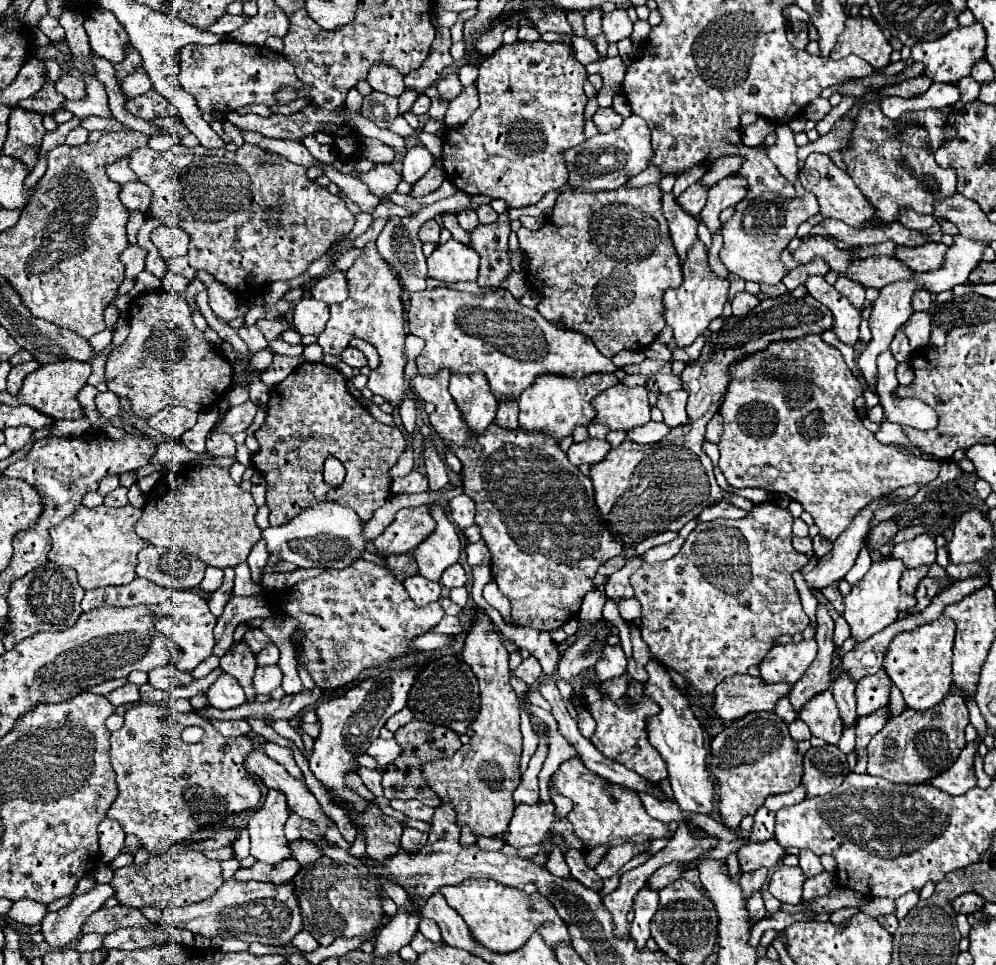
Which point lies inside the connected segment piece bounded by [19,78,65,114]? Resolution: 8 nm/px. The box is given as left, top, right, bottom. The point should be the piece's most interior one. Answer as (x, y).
(49, 100)

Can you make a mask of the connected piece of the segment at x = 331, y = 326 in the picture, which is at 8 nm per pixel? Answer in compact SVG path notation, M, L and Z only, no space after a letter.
M369 242L365 246L363 256L357 258L355 264L345 272L349 296L345 302L329 306L331 318L329 318L323 334L319 334L317 344L321 346L323 354L329 354L329 356L341 354L353 336L359 336L359 338L367 340L369 344L373 344L379 352L381 364L375 370L371 370L367 388L373 394L379 394L385 402L389 402L397 410L403 400L403 386L405 386L403 372L407 366L401 284L397 280L397 274L391 270L391 266L381 256L377 258L373 254L377 254L377 248L375 248L375 242Z

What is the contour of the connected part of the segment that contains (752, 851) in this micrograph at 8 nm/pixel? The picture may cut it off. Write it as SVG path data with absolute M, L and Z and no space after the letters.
M765 840L765 842L747 842L739 848L737 858L741 864L741 872L751 872L757 870L761 866L765 868L773 868L775 864L779 864L785 856L785 848L775 840Z

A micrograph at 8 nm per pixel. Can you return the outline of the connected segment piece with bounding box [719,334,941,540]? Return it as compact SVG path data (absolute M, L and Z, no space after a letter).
M805 336L805 338L795 338L795 340L789 340L789 342L771 342L765 350L759 350L757 354L747 354L745 358L741 358L741 362L733 362L733 366L729 366L729 390L725 394L725 400L721 402L719 406L719 414L723 416L723 434L719 438L719 452L721 452L721 458L719 458L719 468L723 472L723 476L727 478L727 482L735 488L765 488L767 492L777 492L777 494L787 494L791 500L797 500L803 504L803 508L813 516L815 524L819 526L821 530L821 536L825 536L827 540L835 540L853 520L853 516L863 508L867 506L873 498L881 496L881 494L887 494L889 490L897 490L901 486L909 486L909 484L927 484L931 480L937 478L939 474L939 468L941 464L937 460L927 460L927 458L921 458L921 456L909 456L909 454L903 454L899 452L895 446L885 446L881 442L875 440L873 432L869 432L867 428L863 428L859 416L857 416L857 410L853 406L853 400L857 396L863 394L863 386L861 382L857 380L857 376L853 376L853 372L849 370L849 366L845 364L843 360L843 354L821 340L821 336Z

